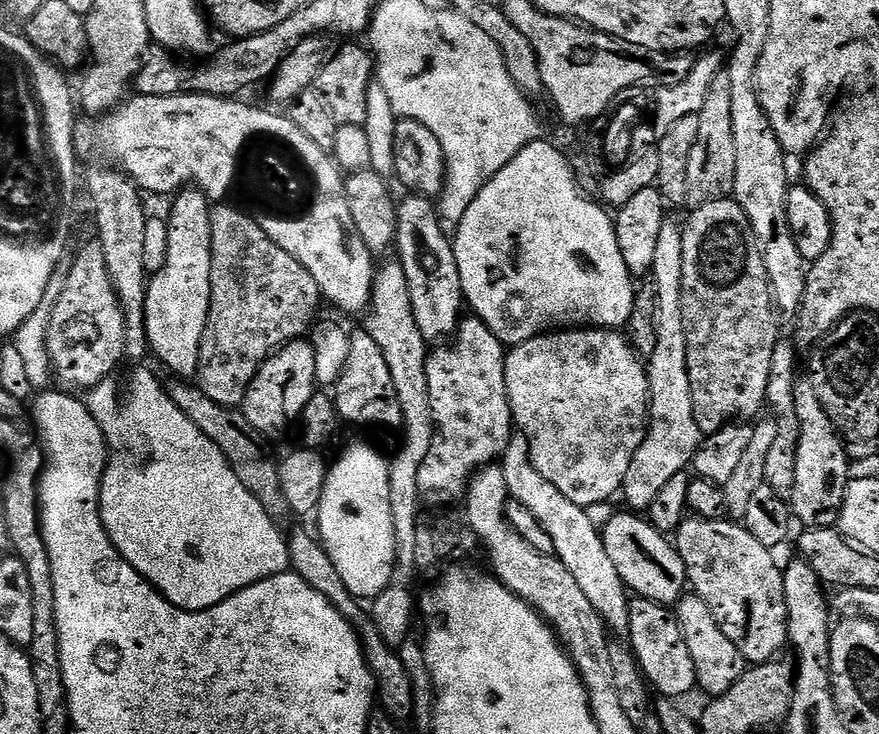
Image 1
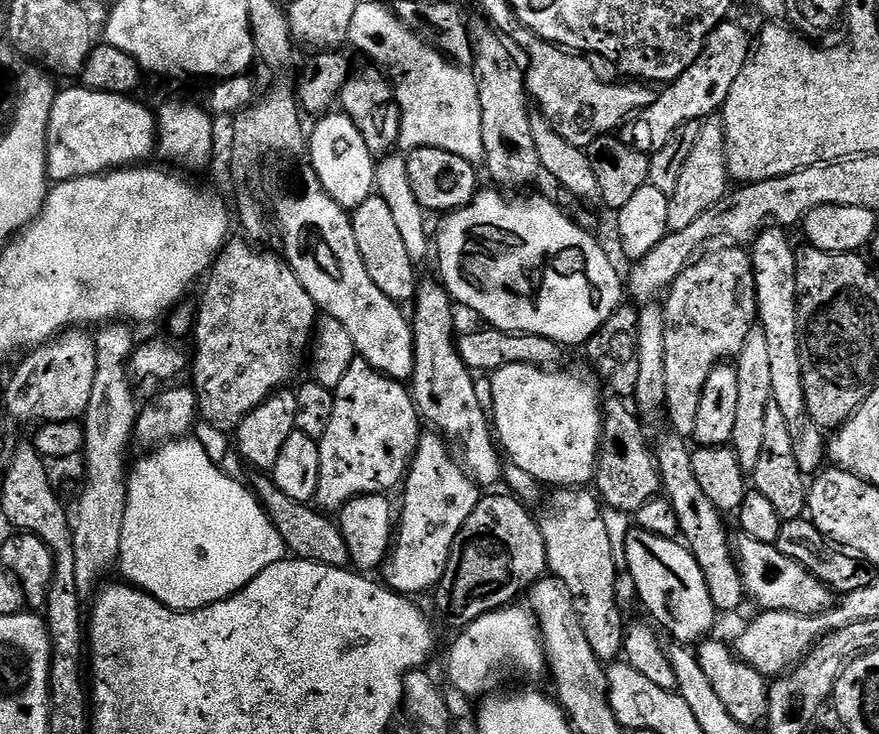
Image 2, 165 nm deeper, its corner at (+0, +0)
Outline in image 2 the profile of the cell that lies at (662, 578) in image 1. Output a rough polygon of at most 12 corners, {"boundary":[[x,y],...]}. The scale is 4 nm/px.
{"boundary":[[638,527],[622,560],[651,619],[673,641],[716,624],[692,551]]}

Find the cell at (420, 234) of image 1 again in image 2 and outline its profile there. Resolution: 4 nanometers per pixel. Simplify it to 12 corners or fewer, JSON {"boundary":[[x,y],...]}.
{"boundary":[[416,285],[416,410],[481,486],[505,465],[474,373],[456,349],[454,301]]}

